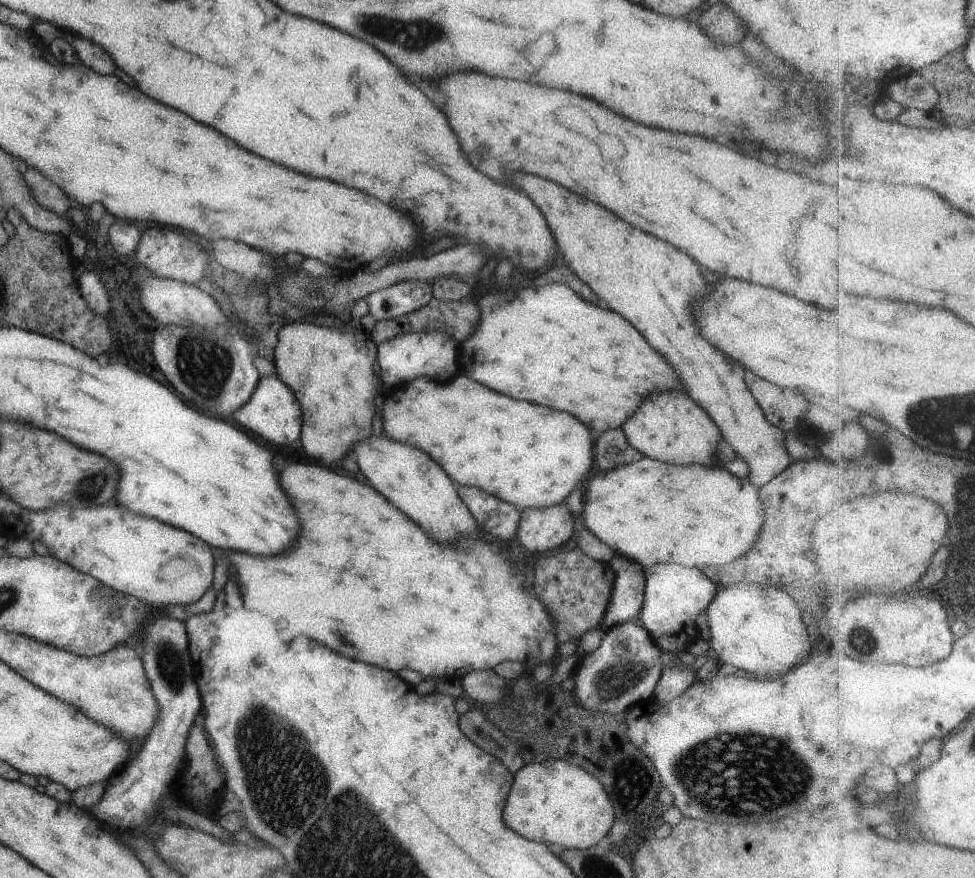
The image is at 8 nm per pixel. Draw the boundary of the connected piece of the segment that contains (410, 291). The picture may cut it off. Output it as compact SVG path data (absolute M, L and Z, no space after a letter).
M411 279L374 290L363 299L369 314L380 321L392 319L425 306L431 300L431 295L430 282Z

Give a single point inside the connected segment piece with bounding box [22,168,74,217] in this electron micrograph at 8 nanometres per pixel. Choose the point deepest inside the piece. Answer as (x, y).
(50, 197)

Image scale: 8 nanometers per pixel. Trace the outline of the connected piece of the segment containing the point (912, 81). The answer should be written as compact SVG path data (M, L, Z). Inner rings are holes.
M913 73L911 76L901 77L893 80L888 88L889 98L897 101L904 109L919 109L931 114L936 110L940 101L939 91L920 73Z

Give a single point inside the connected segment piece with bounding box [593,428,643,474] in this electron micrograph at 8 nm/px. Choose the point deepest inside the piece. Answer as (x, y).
(611, 450)

